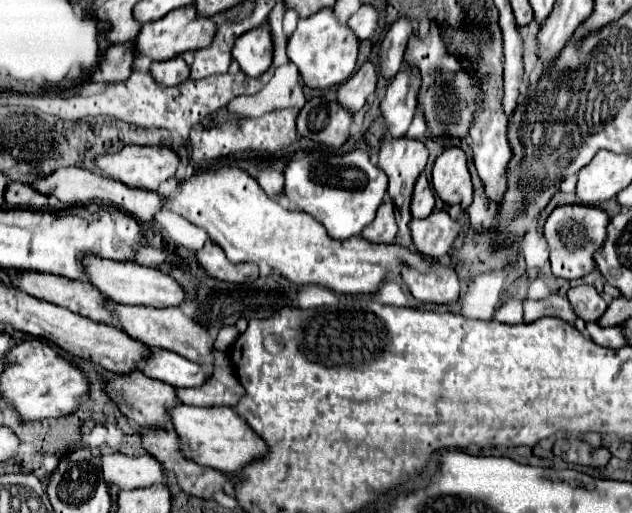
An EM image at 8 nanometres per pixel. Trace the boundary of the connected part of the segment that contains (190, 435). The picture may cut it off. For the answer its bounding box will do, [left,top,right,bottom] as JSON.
[170,405,268,473]

